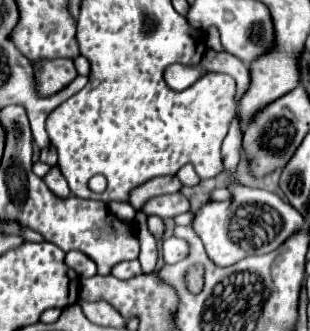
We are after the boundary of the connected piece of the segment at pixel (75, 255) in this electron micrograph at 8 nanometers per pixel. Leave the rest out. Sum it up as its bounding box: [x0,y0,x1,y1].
[66,252,96,278]

